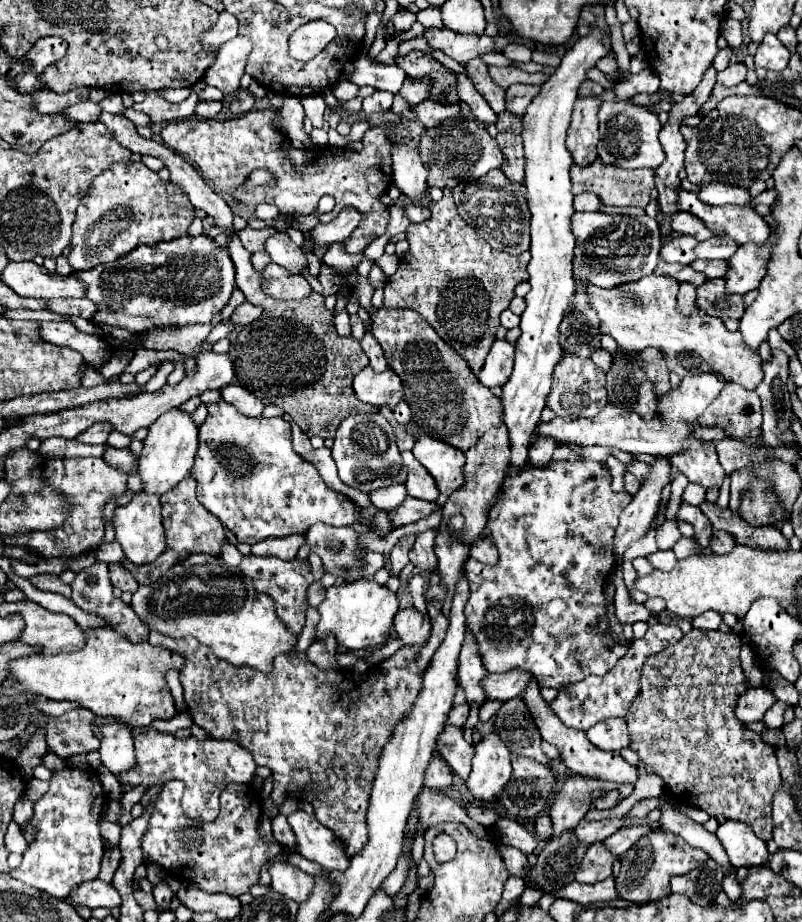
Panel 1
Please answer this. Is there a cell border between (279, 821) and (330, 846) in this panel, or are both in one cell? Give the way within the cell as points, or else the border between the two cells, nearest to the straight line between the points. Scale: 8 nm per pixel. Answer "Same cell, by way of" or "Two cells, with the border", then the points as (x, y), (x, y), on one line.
Two cells, with the border (286, 817), (287, 822), (289, 823), (291, 830), (293, 831), (293, 834), (295, 834), (296, 836), (298, 851)

